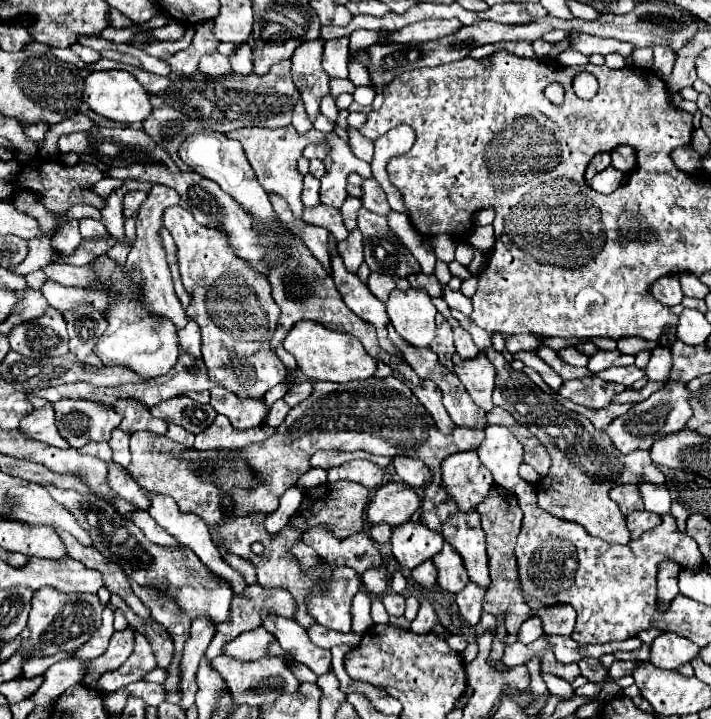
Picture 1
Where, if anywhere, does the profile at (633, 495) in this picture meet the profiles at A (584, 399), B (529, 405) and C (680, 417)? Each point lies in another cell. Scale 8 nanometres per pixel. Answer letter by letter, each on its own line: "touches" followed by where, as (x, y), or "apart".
A: apart
B: touches (614, 500)
C: apart

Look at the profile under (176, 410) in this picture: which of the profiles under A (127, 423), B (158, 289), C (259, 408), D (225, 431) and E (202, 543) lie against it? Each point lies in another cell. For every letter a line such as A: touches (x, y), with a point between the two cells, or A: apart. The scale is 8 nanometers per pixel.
A: touches (156, 416)
B: apart
C: touches (214, 408)
D: touches (208, 426)
E: apart

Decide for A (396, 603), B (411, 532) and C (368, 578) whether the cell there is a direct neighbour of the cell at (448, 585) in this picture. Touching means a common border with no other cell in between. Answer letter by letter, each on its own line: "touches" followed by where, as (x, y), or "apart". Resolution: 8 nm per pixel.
A: apart
B: touches (439, 551)
C: apart

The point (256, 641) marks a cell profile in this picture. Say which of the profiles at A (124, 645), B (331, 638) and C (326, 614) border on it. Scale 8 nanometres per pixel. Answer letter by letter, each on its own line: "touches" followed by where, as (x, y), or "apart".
A: apart
B: apart
C: apart

